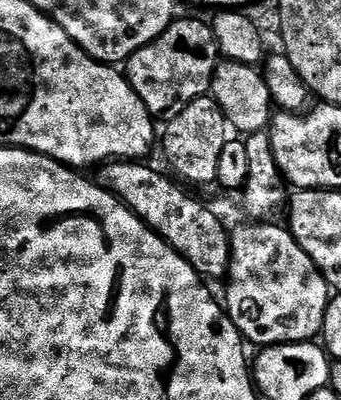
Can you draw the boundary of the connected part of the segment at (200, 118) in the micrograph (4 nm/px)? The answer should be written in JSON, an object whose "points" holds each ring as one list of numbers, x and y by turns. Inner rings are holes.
{"points":[[212,96,197,97,190,105,184,106,173,119,165,129,165,153,169,156,170,163,186,177,186,182,209,185,213,181,214,184,221,176,220,156,231,140,231,126,221,105]]}

